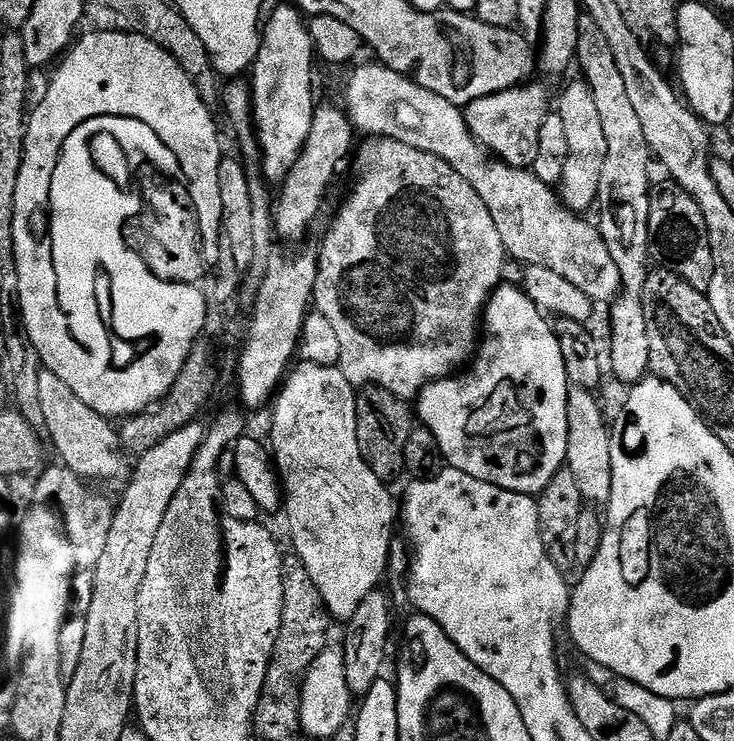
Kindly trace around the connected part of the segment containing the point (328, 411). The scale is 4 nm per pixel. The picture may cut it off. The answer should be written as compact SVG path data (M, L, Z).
M297 363L287 373L274 397L272 408L272 444L274 467L282 489L282 516L288 519L294 555L306 566L329 617L347 622L362 602L381 587L388 570L388 555L394 543L392 527L398 524L398 504L388 493L389 485L366 466L358 450L357 389L345 378L339 366L314 366Z

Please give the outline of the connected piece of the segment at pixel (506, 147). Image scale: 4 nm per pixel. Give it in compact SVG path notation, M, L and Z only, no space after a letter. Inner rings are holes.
M529 82L490 94L490 98L478 98L478 102L470 102L463 109L464 120L479 144L484 145L495 159L509 164L512 168L531 169L538 158L538 134L542 134L542 122L550 114L548 108L548 92L539 88L536 82Z

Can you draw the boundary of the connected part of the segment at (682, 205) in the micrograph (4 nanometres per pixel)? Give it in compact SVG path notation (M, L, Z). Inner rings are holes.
M668 186L665 192L657 191L650 202L648 254L653 265L682 278L690 286L694 286L694 290L705 294L710 290L710 282L714 278L714 254L710 246L706 218L702 218L702 210L698 210L698 204L688 194L675 187Z

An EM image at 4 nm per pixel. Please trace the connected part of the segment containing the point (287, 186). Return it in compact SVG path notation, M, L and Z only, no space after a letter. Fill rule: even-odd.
M317 107L313 126L306 137L305 145L297 156L294 166L279 185L280 197L274 200L274 232L284 240L300 240L308 232L308 227L316 220L320 207L324 204L324 195L340 168L344 159L349 159L353 151L352 136L354 129L348 121L348 114L343 107ZM349 151L349 152L348 152Z

